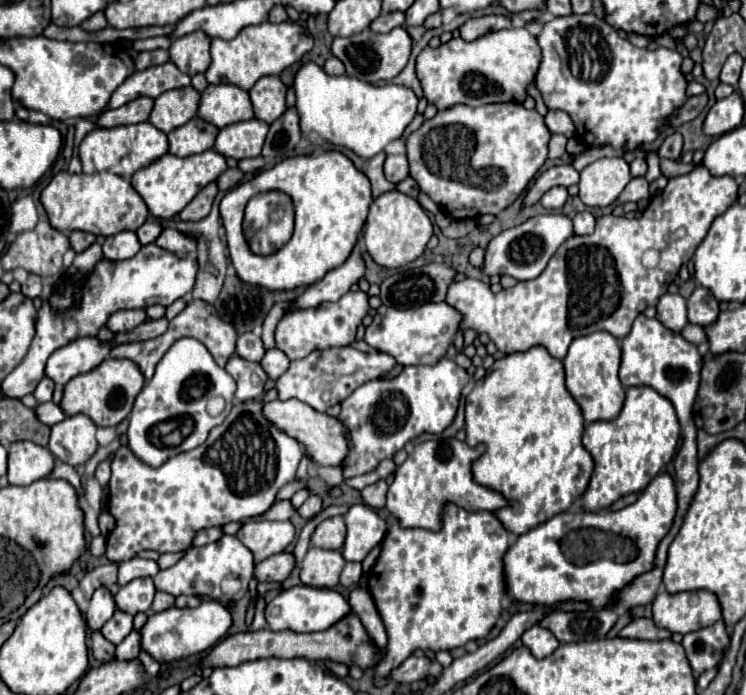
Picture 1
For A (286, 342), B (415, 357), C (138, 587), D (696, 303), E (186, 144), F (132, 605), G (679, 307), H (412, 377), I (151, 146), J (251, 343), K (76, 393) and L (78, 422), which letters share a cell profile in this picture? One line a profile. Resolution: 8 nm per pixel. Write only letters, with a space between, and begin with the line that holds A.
A
B
C F
D
E
G
H
I
J
K
L

